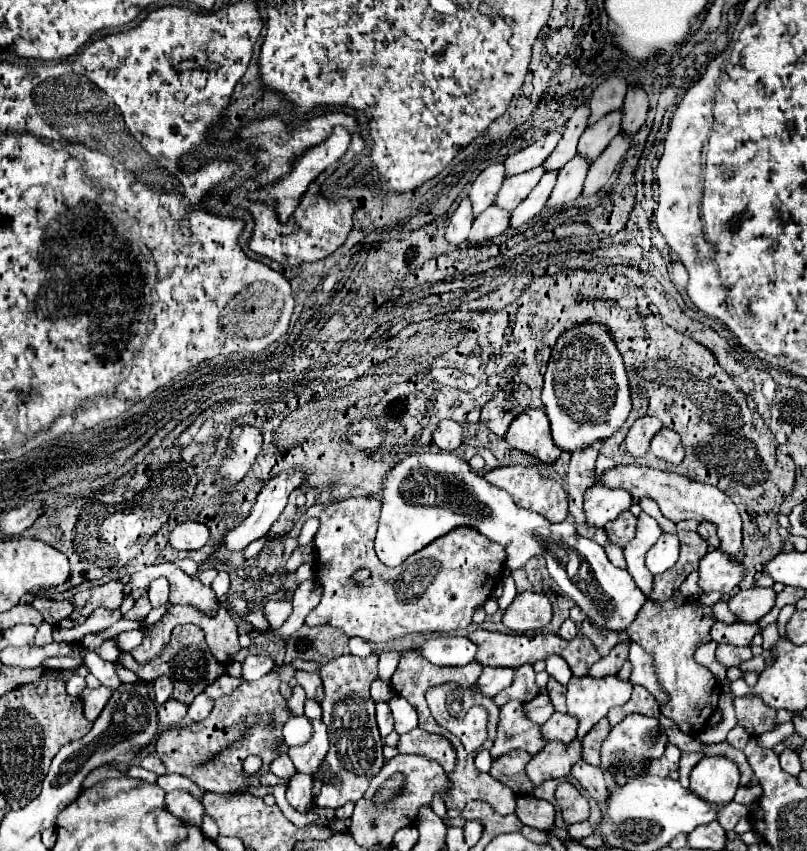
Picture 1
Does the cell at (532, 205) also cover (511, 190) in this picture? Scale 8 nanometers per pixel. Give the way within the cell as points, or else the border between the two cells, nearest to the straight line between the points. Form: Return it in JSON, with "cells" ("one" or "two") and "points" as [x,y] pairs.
{"cells":"two","points":[[512,211],[531,193],[531,190],[539,183],[539,180],[541,180],[546,171]]}

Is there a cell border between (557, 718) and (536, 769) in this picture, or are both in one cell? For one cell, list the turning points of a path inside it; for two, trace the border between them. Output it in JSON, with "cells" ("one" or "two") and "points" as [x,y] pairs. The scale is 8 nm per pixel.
{"cells":"two","points":[[548,743],[551,743],[555,740],[560,740],[560,743],[570,744],[577,737]]}

